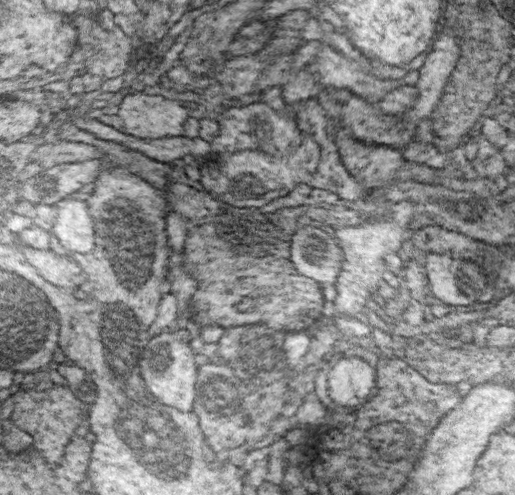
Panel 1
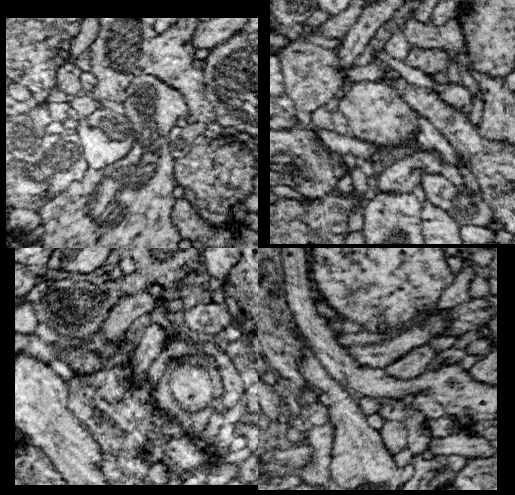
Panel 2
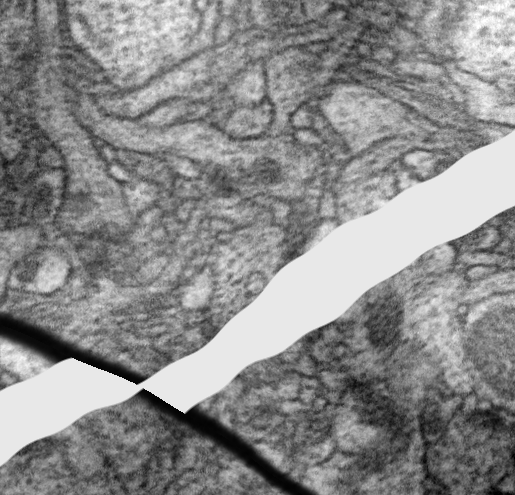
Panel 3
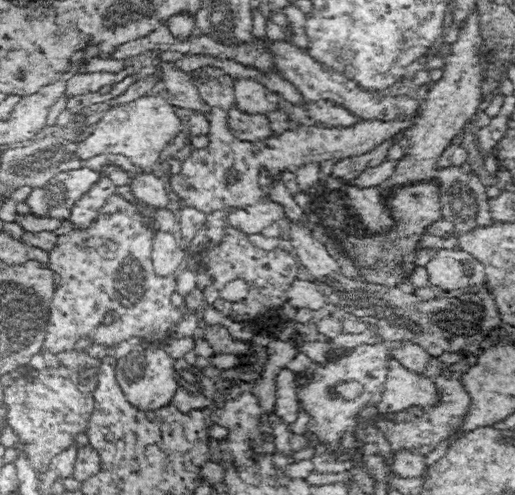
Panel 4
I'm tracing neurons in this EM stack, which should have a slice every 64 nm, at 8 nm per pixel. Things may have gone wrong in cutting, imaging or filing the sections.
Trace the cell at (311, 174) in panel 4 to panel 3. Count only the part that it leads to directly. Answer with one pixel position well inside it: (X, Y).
(185, 169)

